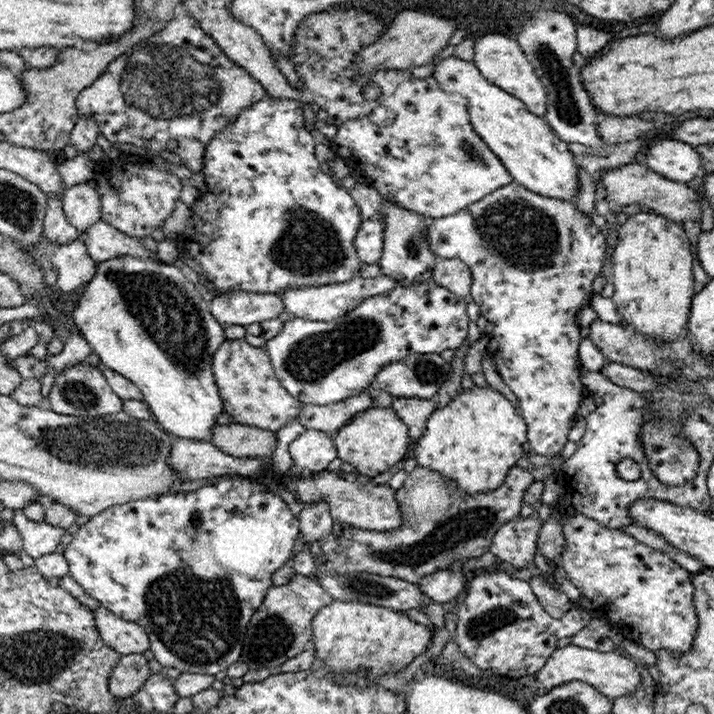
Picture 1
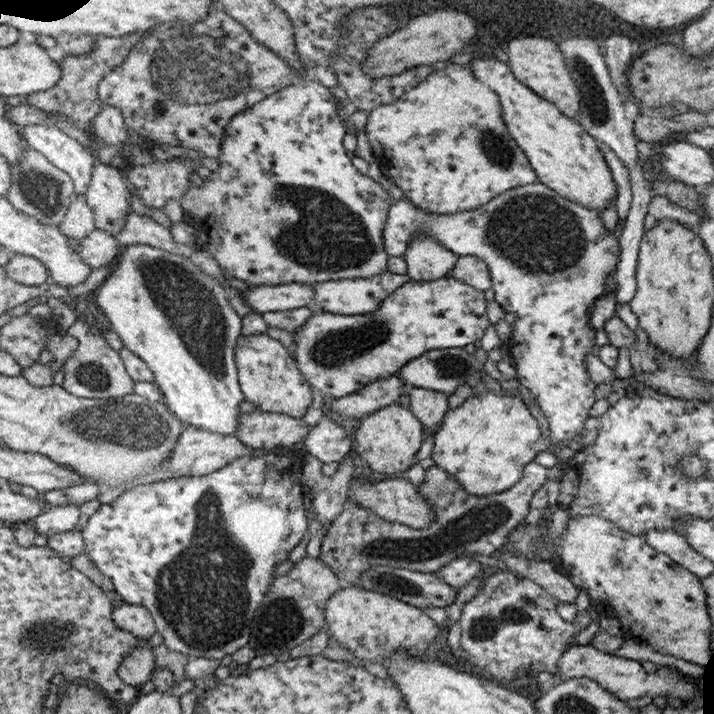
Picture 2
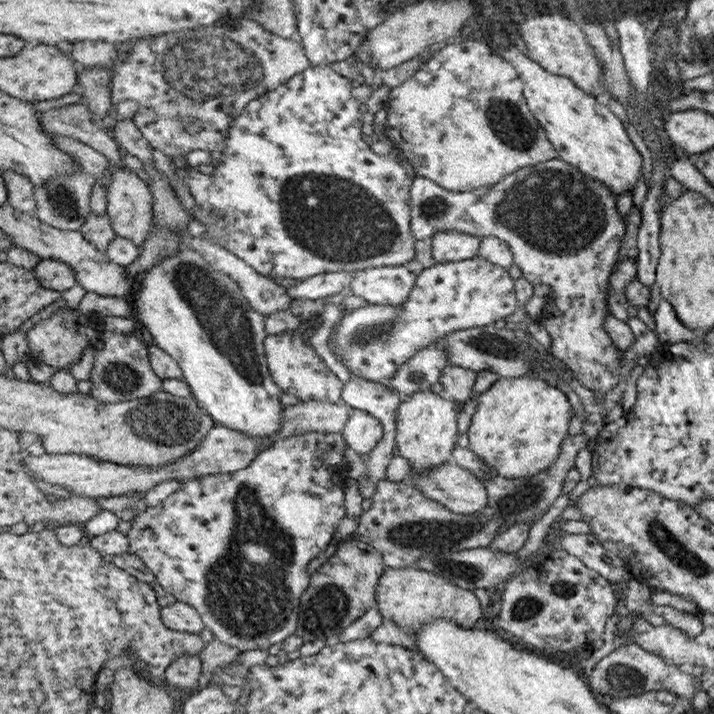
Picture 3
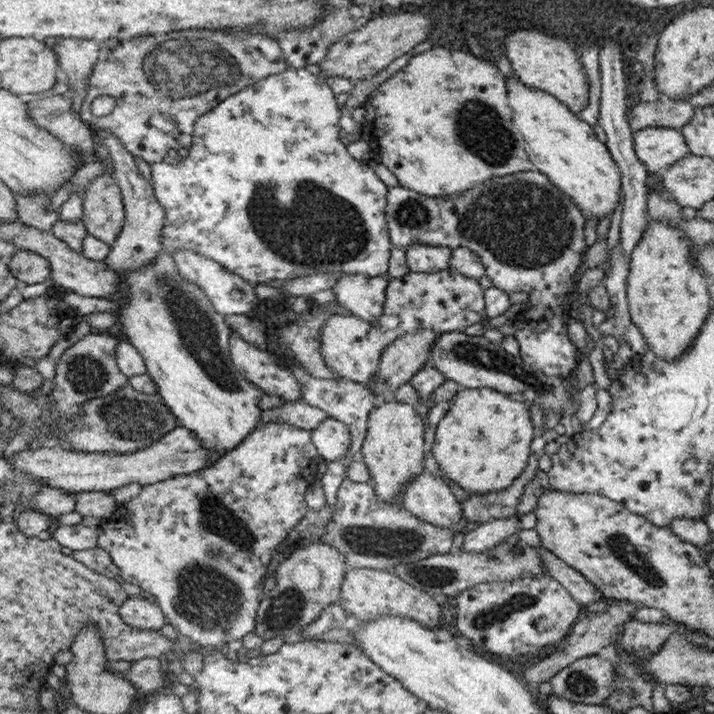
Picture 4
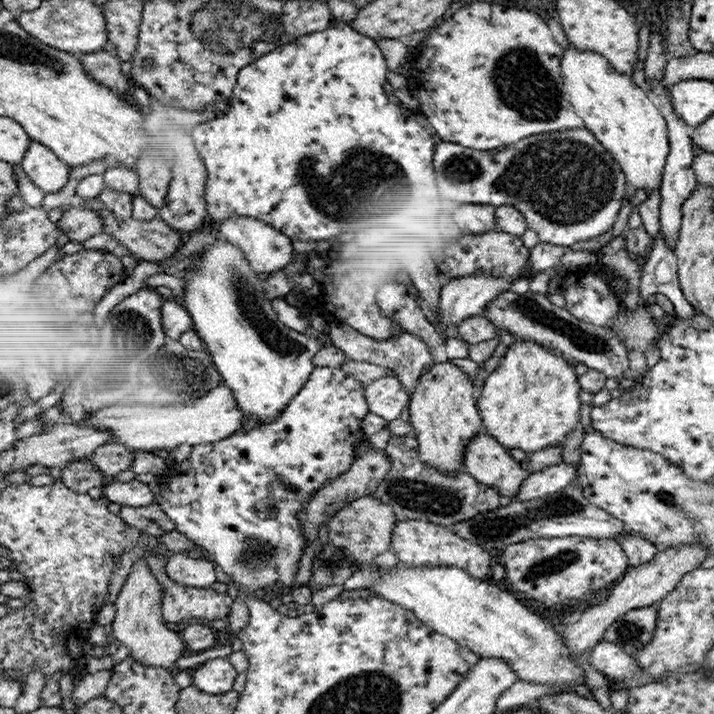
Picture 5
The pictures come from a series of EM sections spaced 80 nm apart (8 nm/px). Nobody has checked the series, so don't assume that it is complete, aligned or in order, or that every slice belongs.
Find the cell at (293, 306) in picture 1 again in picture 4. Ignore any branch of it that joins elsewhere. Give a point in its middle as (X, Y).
(363, 296)

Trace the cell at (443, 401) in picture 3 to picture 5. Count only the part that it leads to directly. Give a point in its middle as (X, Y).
(444, 418)

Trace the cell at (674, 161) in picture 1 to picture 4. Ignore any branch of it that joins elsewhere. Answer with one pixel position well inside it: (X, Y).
(658, 148)

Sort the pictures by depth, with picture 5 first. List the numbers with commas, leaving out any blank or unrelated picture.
5, 4, 3, 2, 1

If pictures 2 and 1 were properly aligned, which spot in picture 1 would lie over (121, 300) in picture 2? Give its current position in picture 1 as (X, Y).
(101, 317)

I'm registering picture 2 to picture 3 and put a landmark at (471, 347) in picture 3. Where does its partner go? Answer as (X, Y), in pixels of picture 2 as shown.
(440, 368)

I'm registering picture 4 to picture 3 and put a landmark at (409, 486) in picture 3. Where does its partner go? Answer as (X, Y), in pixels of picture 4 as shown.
(374, 491)

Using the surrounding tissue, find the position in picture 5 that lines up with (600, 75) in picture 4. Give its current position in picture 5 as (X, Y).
(645, 27)

